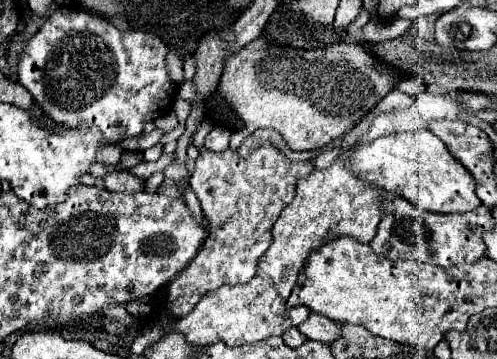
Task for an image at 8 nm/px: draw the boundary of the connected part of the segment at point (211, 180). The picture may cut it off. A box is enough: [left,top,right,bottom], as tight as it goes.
[152,142,313,318]

